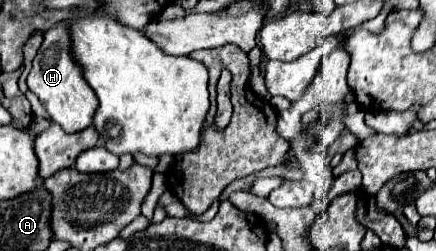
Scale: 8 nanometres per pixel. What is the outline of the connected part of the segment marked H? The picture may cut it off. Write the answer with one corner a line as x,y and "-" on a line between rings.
60,22
54,28
50,28
50,32
44,32
44,42
28,74
28,88
38,96
42,106
48,110
52,122
62,126
64,132
74,134
92,124
94,112
98,108
98,98
94,96
94,90
86,84
80,68
72,64
68,48
70,48
70,36
66,22

